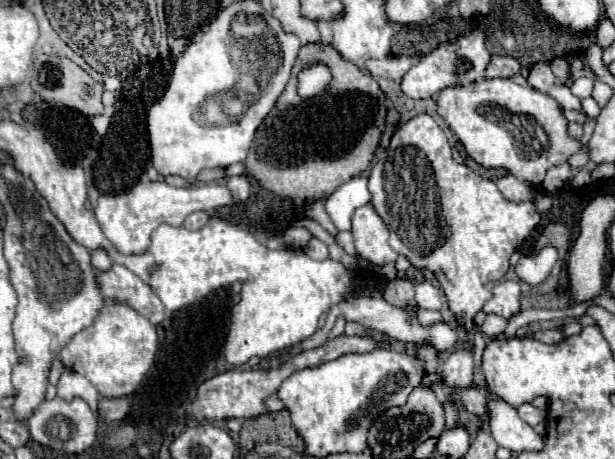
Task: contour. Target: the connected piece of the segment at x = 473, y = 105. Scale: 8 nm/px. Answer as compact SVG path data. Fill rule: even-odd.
M486 79L468 87L446 87L438 93L436 105L438 115L456 133L476 163L502 167L528 185L540 185L552 165L566 163L582 147L568 135L568 121L562 117L556 99L530 87L520 87L510 79Z

